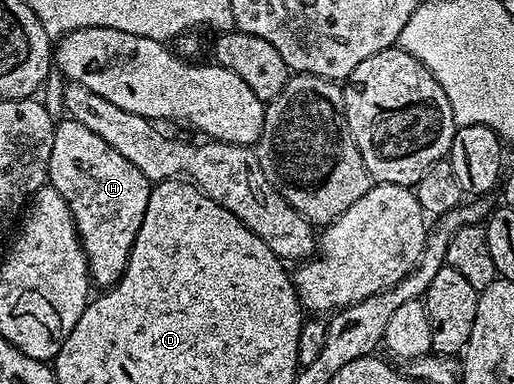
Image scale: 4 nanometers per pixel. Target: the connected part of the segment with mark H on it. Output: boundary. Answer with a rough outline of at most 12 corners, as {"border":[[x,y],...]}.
{"border":[[53,128],[47,183],[90,280],[127,269],[151,184],[99,133]]}

